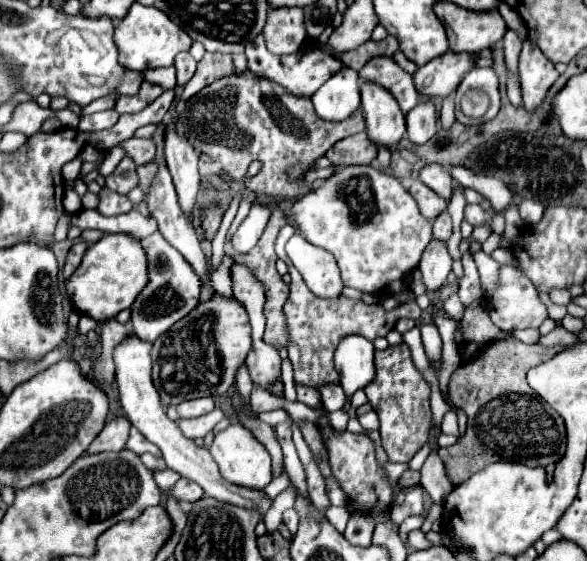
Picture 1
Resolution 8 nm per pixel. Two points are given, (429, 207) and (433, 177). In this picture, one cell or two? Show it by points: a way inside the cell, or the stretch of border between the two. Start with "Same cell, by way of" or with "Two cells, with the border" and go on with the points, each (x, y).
Two cells, with the border (419, 180), (422, 180), (422, 183), (425, 183), (432, 191), (435, 191), (446, 200)

